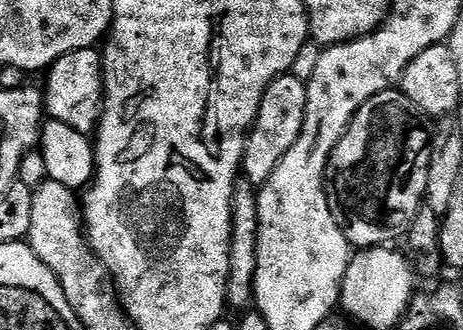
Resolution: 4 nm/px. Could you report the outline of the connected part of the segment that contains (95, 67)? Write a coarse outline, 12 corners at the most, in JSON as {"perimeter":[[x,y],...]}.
{"perimeter":[[98,48],[54,61],[41,85],[50,120],[96,132],[103,113]]}

